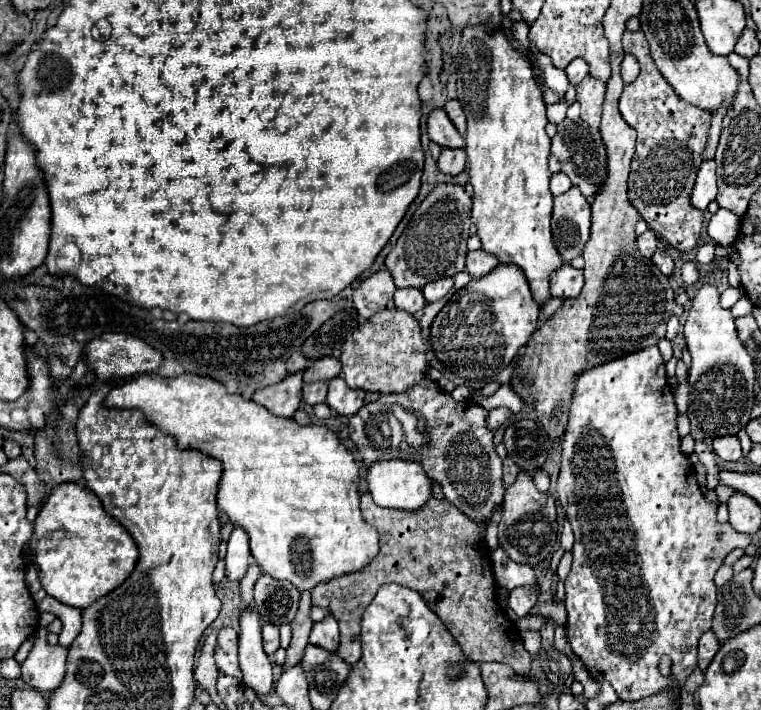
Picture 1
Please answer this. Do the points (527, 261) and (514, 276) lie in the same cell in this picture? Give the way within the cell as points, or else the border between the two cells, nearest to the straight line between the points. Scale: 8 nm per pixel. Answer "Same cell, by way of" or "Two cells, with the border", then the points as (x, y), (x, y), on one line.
Two cells, with the border (499, 264), (518, 265), (524, 271), (534, 299), (543, 306)

